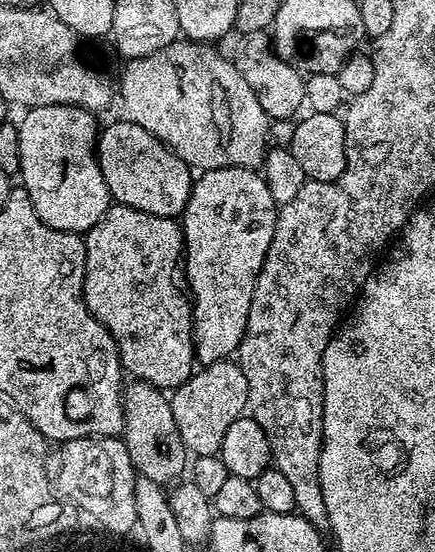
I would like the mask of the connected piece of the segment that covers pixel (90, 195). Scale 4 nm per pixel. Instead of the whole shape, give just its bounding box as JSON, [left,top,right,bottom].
[19,105,111,231]

